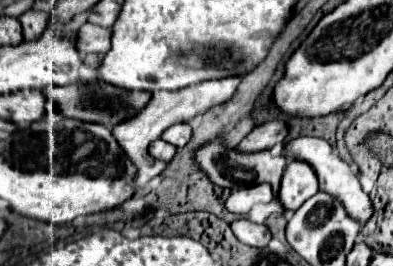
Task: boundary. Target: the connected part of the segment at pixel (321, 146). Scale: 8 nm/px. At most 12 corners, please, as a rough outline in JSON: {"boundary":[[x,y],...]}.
{"boundary":[[294,138],[284,154],[310,164],[320,190],[364,224],[370,198],[358,176],[322,138]]}

